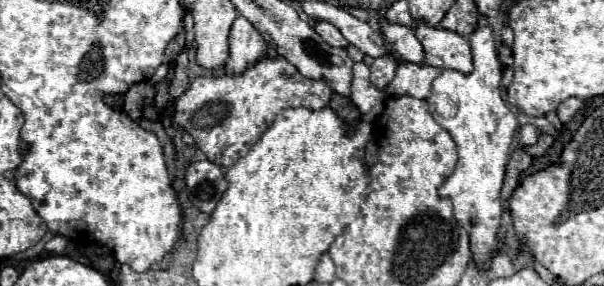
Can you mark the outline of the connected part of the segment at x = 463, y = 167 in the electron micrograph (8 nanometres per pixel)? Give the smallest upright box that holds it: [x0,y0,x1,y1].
[428,28,518,270]

